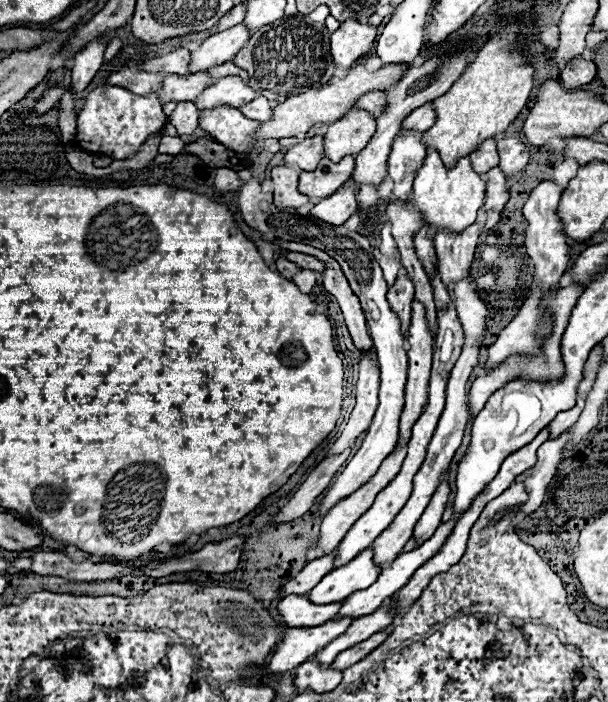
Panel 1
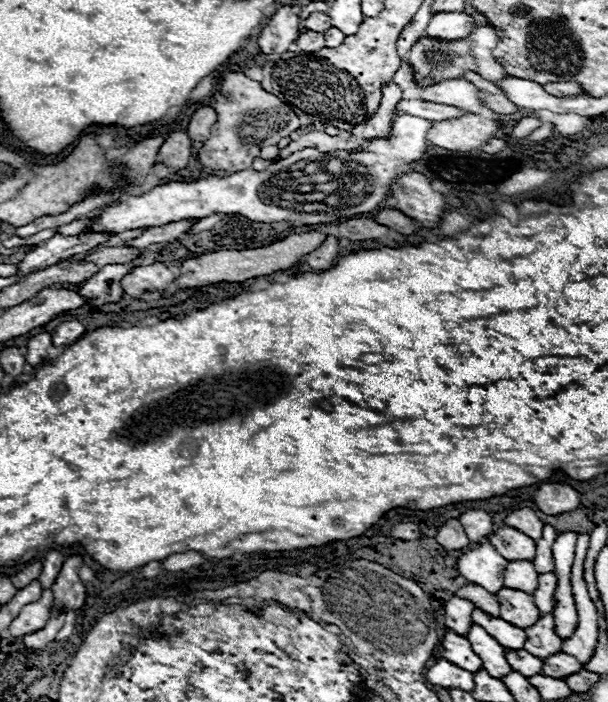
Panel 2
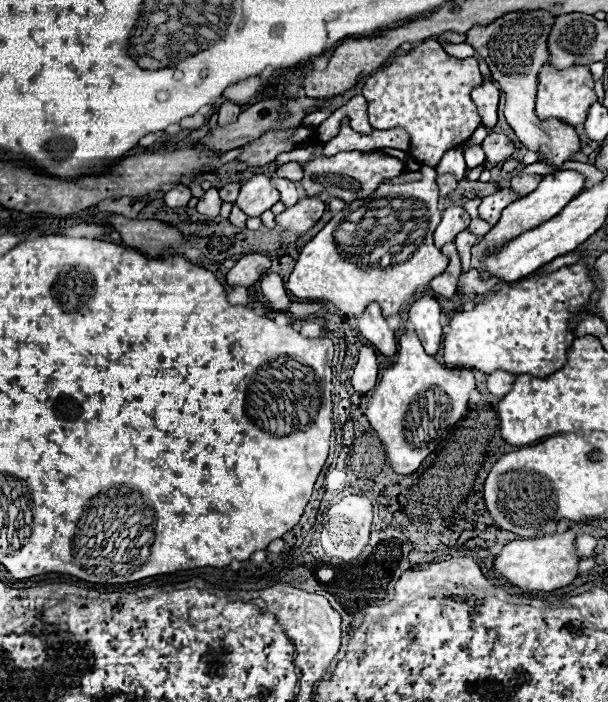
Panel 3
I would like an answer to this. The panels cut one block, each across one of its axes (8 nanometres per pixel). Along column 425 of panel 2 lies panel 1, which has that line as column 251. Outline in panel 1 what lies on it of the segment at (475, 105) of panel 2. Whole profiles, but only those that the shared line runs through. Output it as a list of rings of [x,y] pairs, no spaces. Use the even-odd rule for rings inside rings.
[[[224,76],[216,80],[216,84],[204,88],[194,104],[198,106],[198,110],[210,110],[220,104],[232,104],[240,108],[240,104],[248,104],[252,96],[258,94],[250,86],[246,86],[238,76]]]

